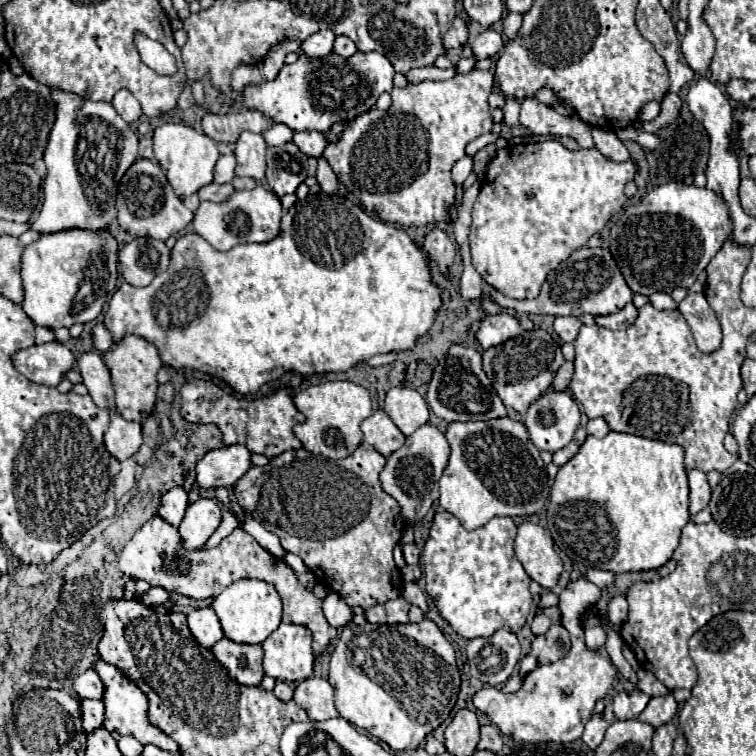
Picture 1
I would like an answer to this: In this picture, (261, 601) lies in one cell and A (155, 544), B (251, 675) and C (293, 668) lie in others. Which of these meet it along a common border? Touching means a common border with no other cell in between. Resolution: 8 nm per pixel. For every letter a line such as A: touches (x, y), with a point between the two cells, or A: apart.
A: touches (261, 580)
B: touches (241, 642)
C: touches (272, 632)

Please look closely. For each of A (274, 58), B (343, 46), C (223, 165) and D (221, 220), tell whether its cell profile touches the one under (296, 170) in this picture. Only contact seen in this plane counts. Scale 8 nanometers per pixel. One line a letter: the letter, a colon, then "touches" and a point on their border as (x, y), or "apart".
A: apart
B: apart
C: apart
D: touches (272, 190)

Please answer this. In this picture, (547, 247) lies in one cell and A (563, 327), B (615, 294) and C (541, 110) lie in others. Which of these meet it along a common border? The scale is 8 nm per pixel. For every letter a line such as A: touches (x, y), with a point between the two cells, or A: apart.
A: apart
B: touches (481, 275)
C: touches (586, 147)

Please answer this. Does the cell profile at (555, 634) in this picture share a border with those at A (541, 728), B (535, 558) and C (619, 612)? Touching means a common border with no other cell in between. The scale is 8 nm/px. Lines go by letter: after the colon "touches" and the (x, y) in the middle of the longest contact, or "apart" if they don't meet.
A: touches (569, 649)
B: apart
C: apart

